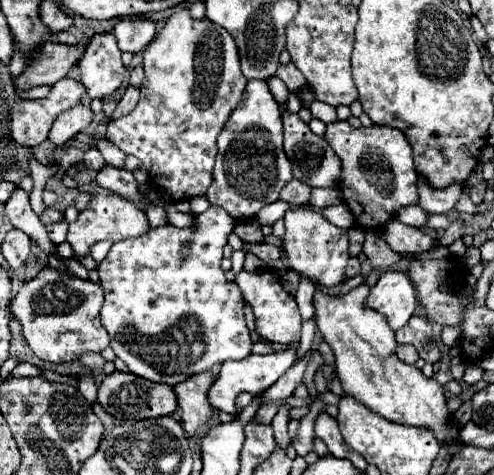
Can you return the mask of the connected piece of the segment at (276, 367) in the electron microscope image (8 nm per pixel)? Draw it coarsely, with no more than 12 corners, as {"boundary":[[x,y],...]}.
{"boundary":[[298,348],[250,354],[222,364],[210,404],[236,414],[234,398],[270,388]]}

